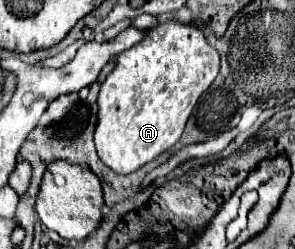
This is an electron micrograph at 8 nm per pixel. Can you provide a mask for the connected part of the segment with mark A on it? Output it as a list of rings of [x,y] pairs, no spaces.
[[[170,20],[166,24],[158,24],[158,28],[148,30],[148,36],[142,42],[134,44],[118,56],[116,68],[100,88],[100,116],[94,134],[100,160],[116,174],[130,174],[172,148],[182,136],[198,98],[218,76],[218,70],[220,56],[206,42],[204,34],[198,28],[192,28],[190,24],[180,24],[178,20]]]

